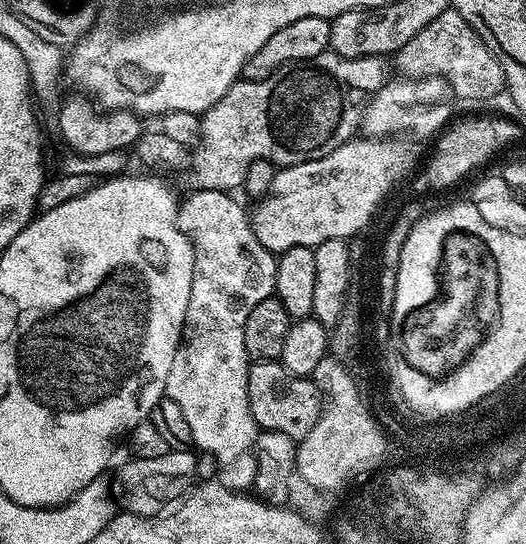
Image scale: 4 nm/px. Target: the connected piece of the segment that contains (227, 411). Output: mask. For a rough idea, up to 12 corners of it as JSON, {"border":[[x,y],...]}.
{"border":[[228,191],[177,208],[195,273],[165,393],[193,447],[254,450],[247,313],[277,259]]}

